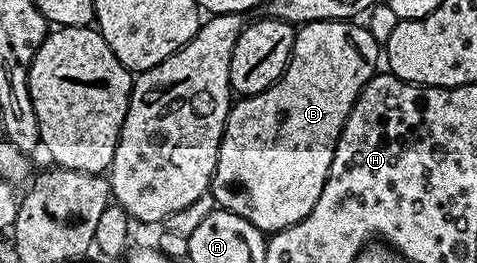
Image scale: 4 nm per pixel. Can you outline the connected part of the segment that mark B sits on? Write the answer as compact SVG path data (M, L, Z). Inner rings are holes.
M353 20L304 23L293 35L293 51L289 57L288 64L285 65L285 73L282 74L280 80L267 87L263 92L238 97L230 105L229 115L225 121L225 131L219 144L217 167L213 173L213 184L211 187L213 201L218 207L245 217L251 224L264 232L286 230L287 227L293 226L296 222L303 221L311 212L311 208L315 208L315 200L319 200L319 192L323 192L323 184L329 175L337 141L343 132L343 124L347 120L347 116L351 112L359 92L363 92L365 85L373 79L374 74L378 73L379 66L377 66L377 61L380 63L383 58L382 47L375 40L375 36L371 36L368 25L361 24L361 26L356 26L357 24Z

